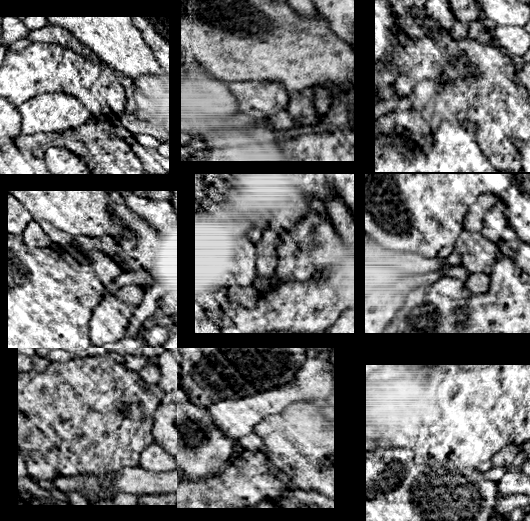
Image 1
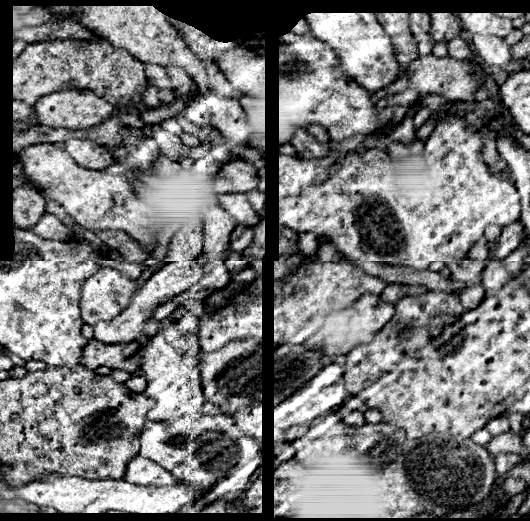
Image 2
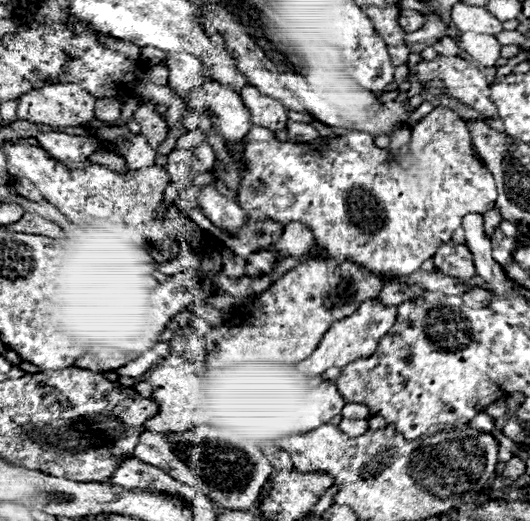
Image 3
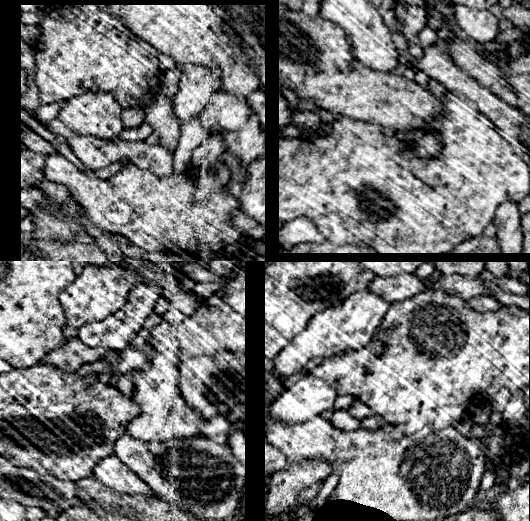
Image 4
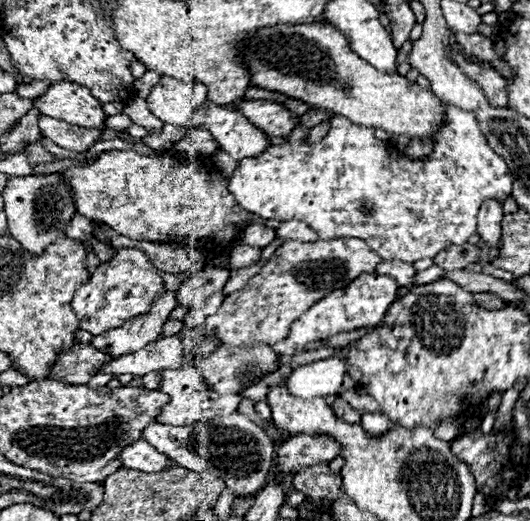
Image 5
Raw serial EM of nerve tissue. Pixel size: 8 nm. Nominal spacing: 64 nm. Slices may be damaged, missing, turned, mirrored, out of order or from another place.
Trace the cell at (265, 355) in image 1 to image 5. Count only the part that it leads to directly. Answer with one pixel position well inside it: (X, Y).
(228, 371)

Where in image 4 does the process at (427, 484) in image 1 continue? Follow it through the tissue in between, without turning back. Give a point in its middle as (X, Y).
(426, 477)

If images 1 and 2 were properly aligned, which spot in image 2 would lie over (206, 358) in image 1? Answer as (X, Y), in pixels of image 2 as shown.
(226, 367)

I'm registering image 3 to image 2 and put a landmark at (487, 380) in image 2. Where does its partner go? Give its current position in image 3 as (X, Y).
(492, 370)

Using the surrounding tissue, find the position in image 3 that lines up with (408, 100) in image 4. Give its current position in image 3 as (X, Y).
(400, 117)

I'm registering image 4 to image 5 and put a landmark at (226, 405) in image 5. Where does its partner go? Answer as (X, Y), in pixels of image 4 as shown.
(199, 429)

